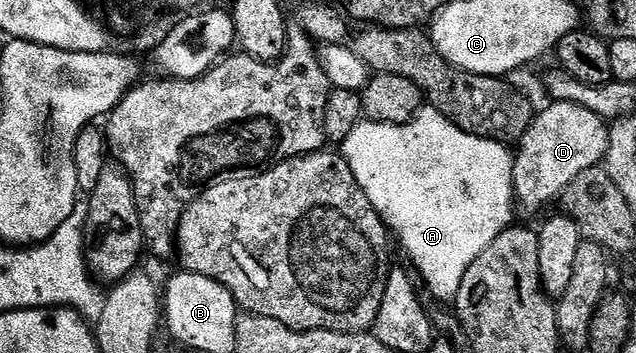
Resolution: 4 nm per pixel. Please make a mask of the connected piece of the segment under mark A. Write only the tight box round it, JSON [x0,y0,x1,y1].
[340,109,516,300]

